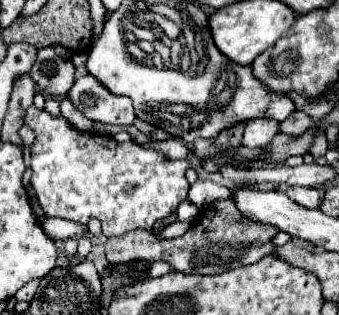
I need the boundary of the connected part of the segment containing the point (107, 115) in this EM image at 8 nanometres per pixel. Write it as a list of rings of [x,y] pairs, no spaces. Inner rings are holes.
[[[89,74],[75,80],[67,96],[73,106],[93,122],[129,126],[135,120],[131,100],[125,96],[111,94]]]

